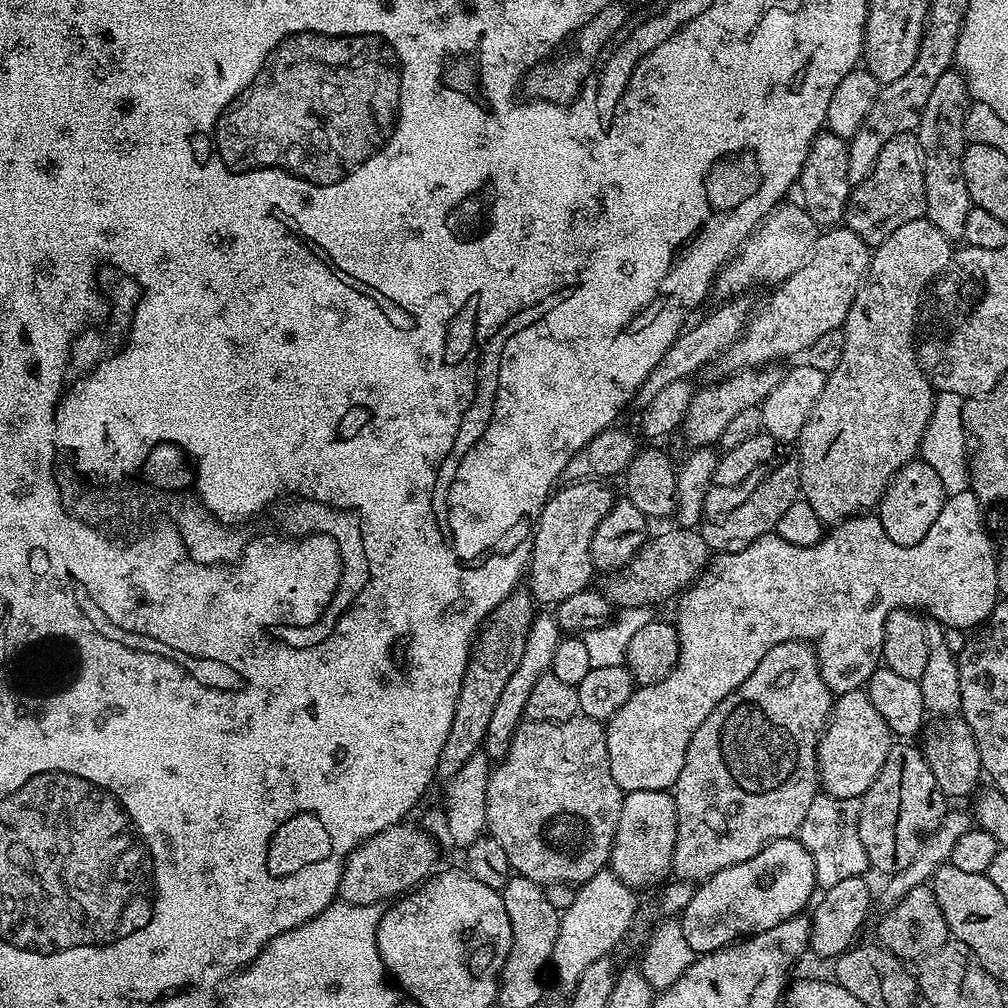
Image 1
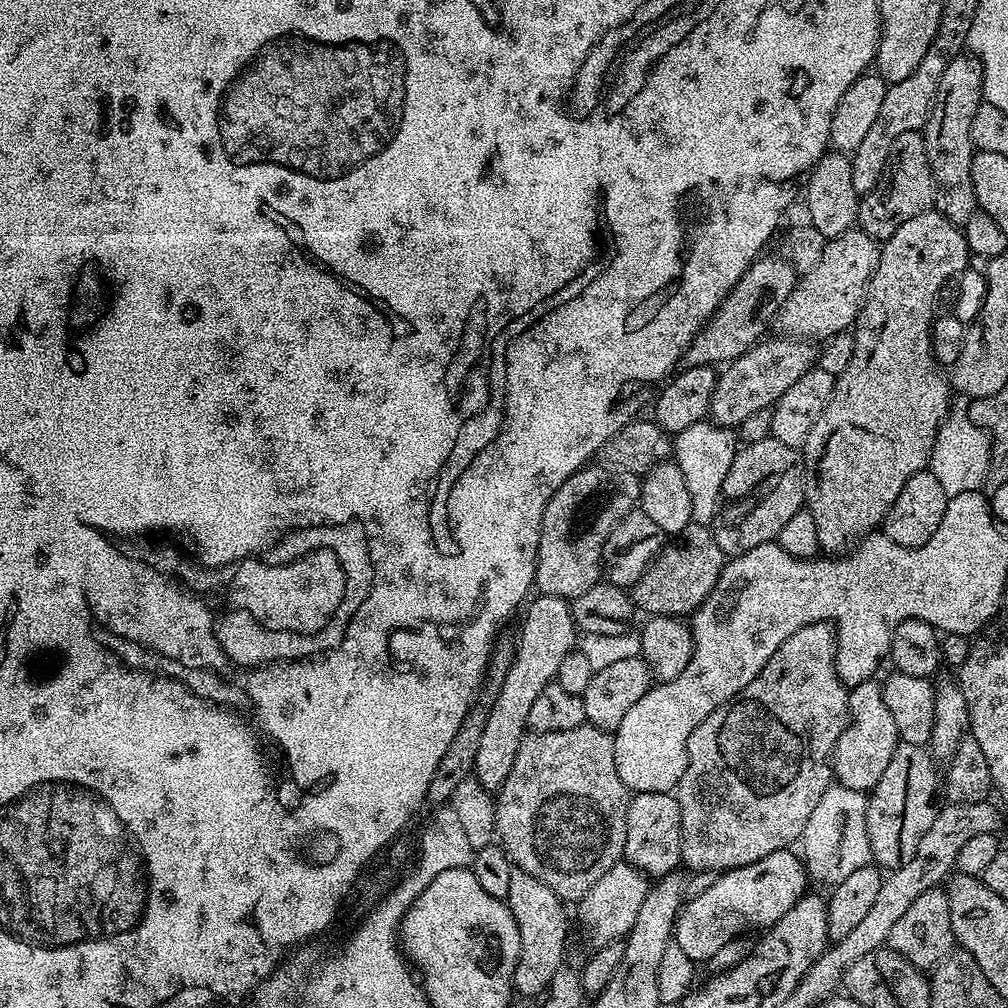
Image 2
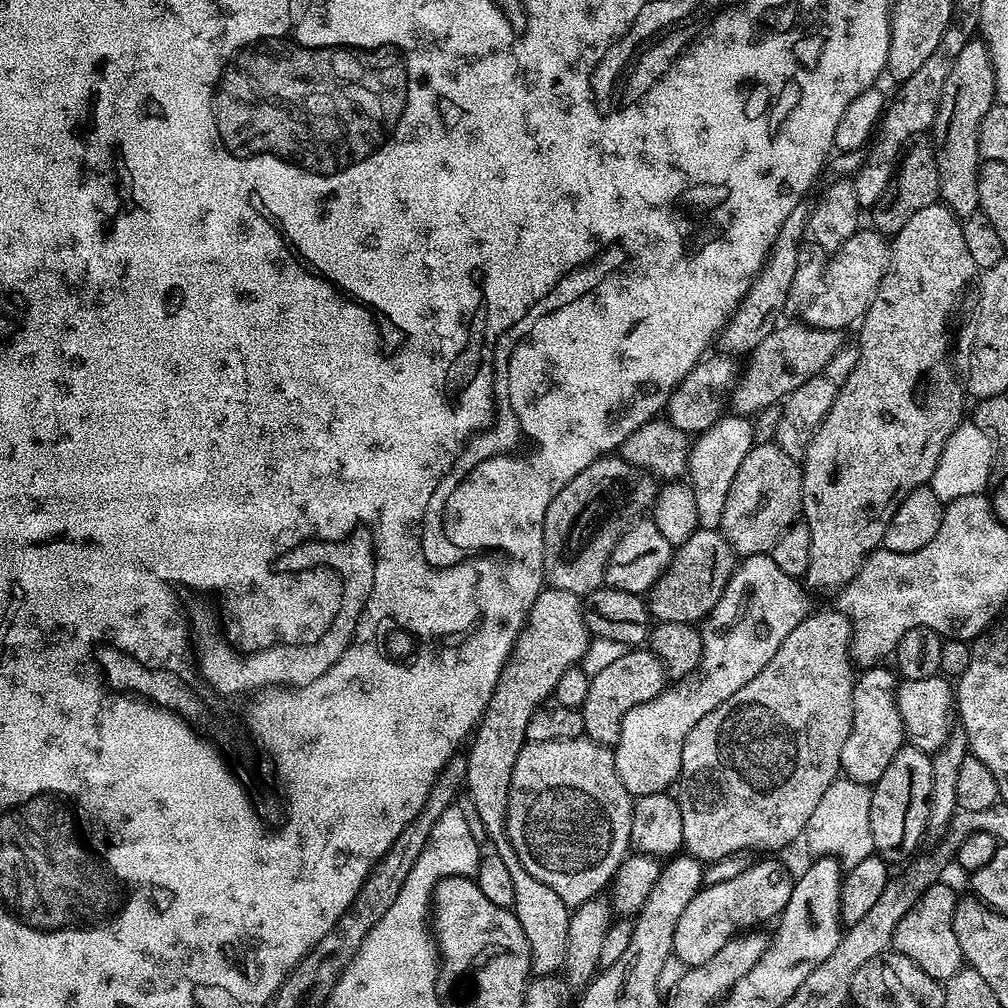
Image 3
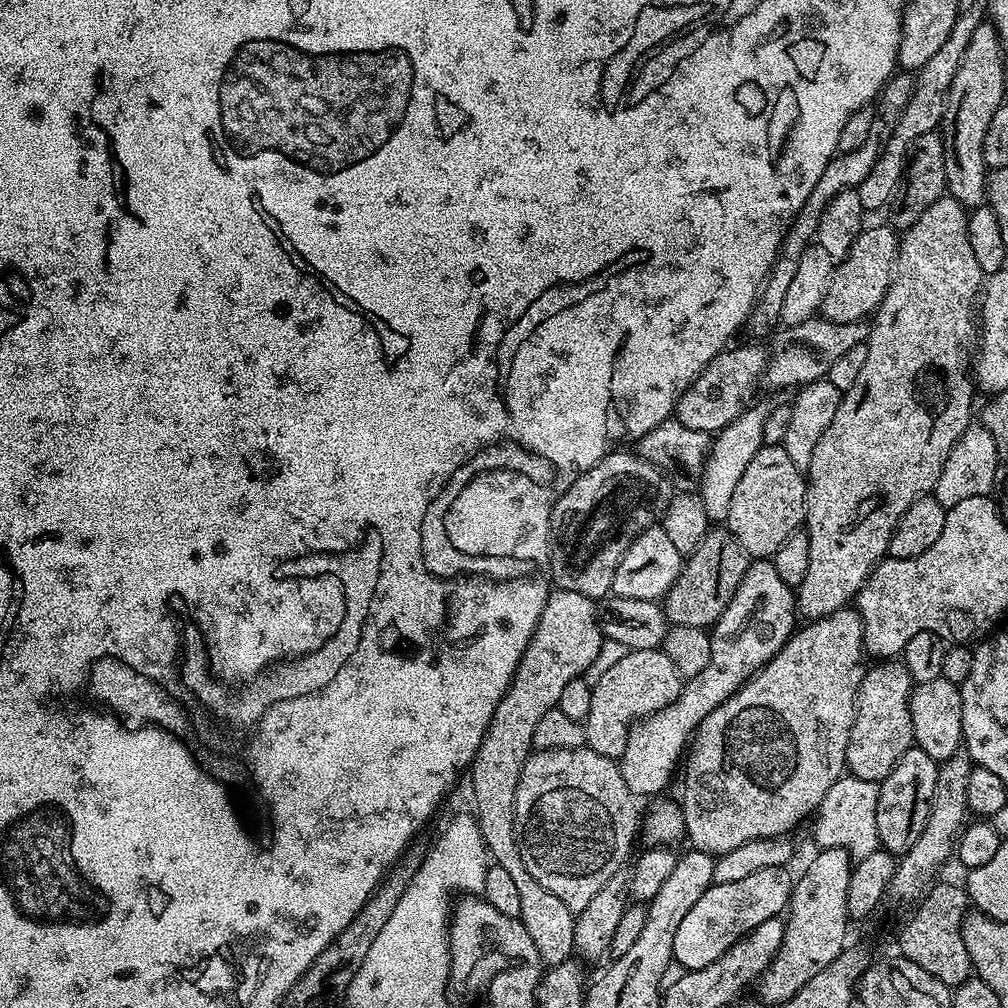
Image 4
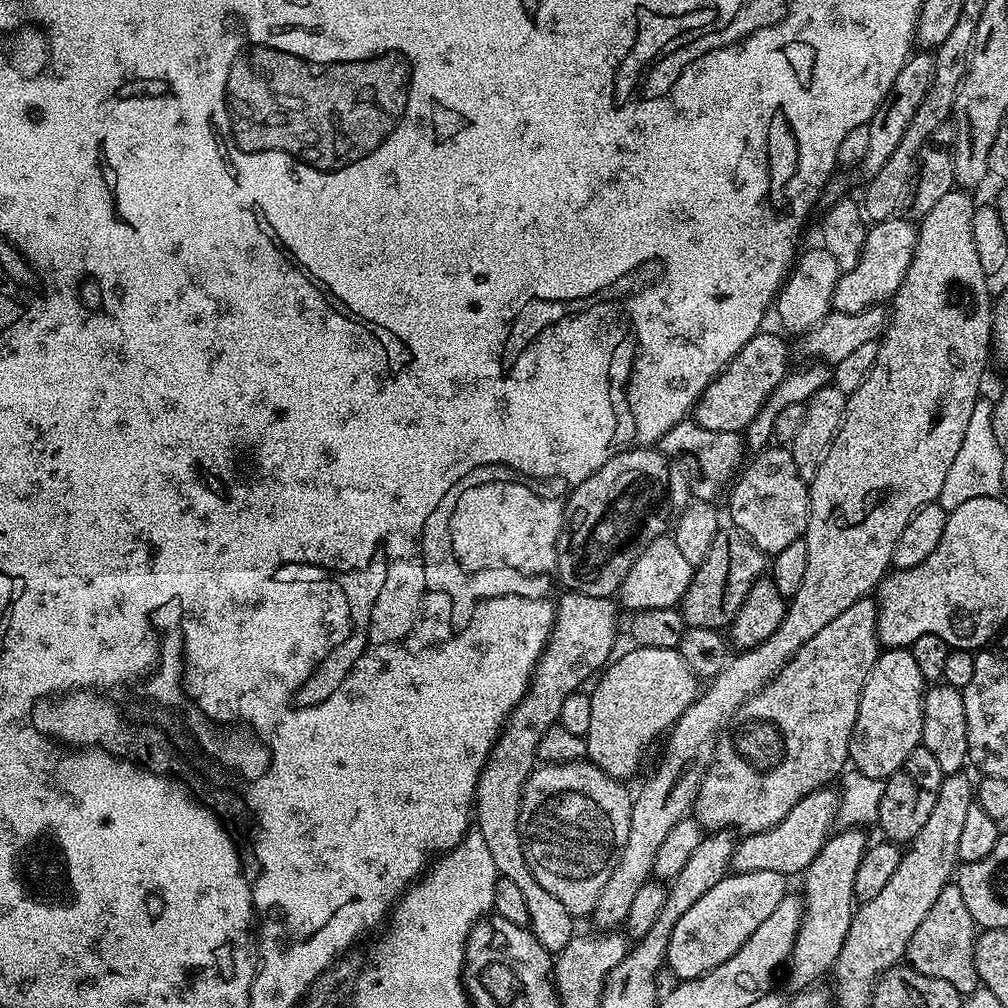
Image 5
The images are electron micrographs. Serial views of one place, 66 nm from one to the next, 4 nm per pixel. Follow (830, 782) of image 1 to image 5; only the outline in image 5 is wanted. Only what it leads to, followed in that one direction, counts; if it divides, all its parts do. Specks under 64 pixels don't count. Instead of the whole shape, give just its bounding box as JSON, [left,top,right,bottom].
[848,648,925,781]

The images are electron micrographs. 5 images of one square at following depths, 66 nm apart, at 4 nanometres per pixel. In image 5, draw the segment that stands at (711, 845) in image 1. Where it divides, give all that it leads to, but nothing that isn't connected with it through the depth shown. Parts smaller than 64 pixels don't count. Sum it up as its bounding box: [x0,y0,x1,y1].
[694,598,882,834]

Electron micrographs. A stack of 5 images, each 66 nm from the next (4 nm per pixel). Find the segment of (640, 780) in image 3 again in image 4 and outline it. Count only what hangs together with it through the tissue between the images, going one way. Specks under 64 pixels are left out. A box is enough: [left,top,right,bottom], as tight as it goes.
[618,558,798,798]

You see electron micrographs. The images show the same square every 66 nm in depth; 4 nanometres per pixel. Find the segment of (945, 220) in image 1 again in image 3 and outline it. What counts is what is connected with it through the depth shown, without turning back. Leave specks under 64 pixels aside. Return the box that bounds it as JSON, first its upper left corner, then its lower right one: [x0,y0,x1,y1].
[930,38,996,218]

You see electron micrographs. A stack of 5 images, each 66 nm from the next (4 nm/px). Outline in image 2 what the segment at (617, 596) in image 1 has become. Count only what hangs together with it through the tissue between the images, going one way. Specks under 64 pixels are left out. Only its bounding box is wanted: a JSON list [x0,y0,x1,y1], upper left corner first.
[630,523,726,617]

